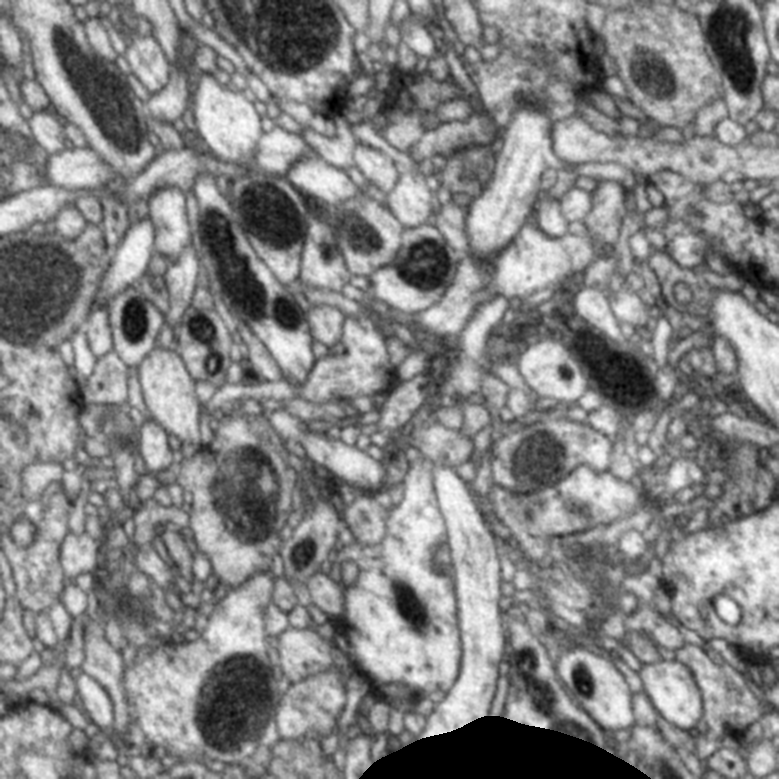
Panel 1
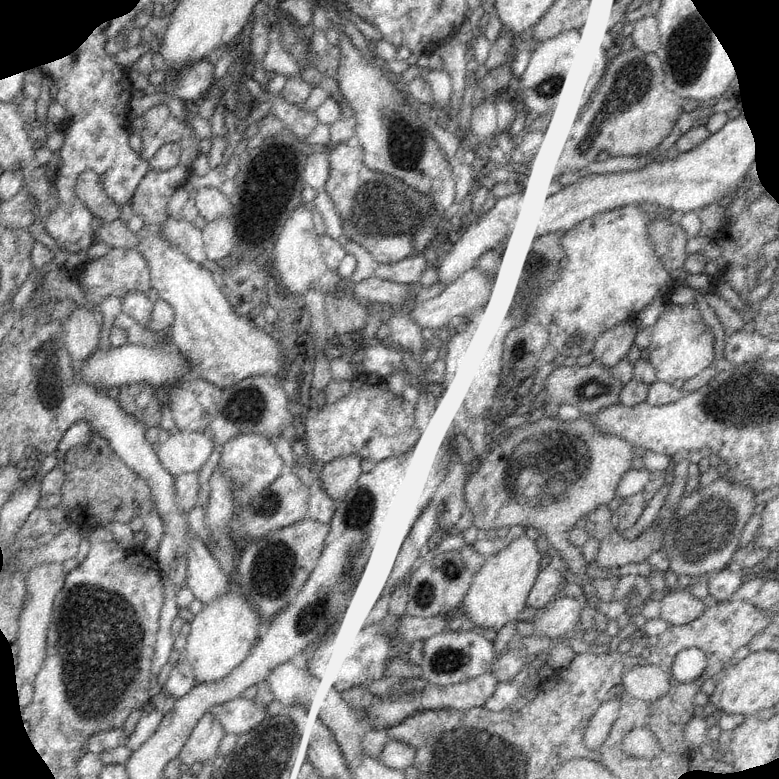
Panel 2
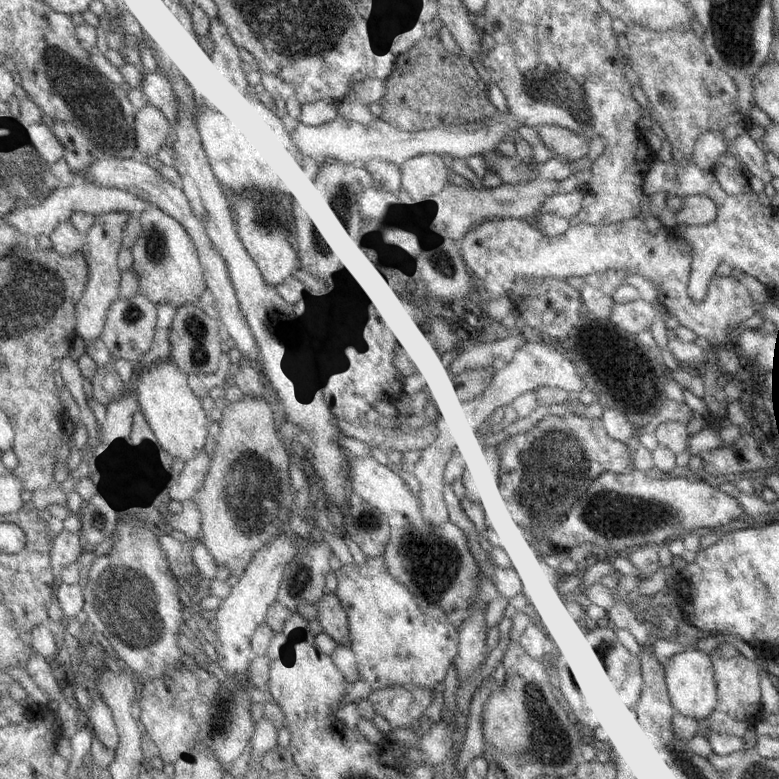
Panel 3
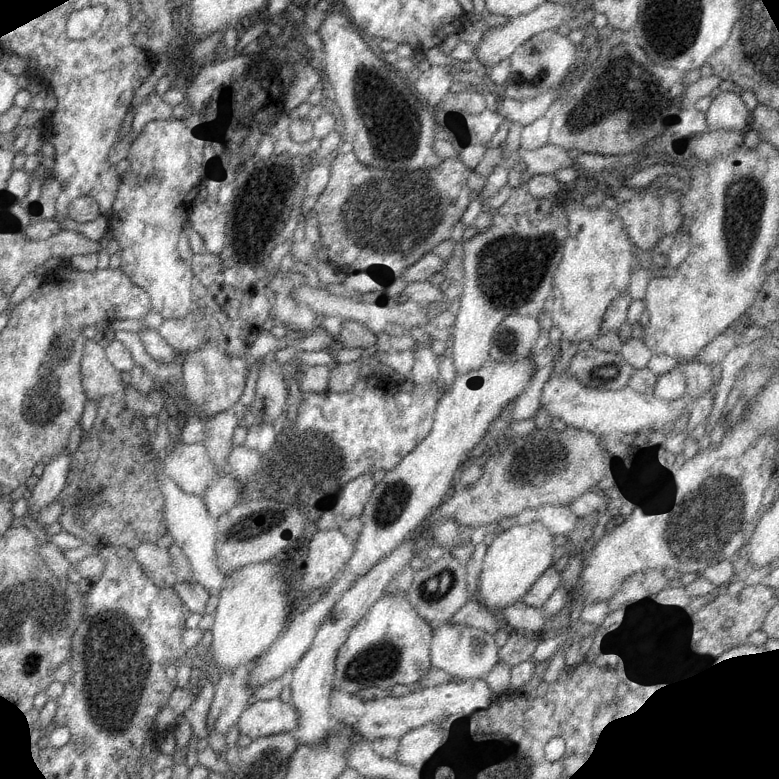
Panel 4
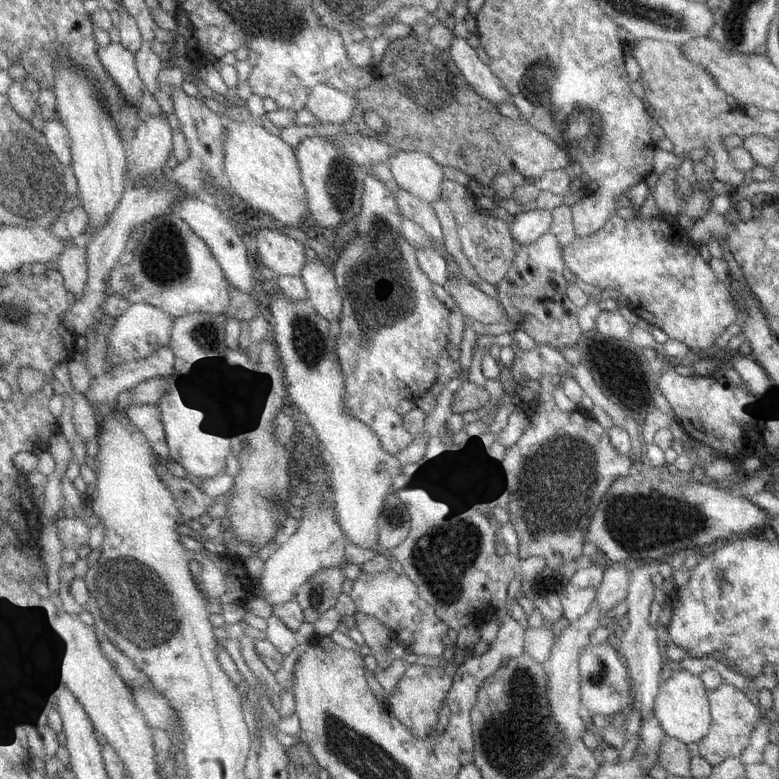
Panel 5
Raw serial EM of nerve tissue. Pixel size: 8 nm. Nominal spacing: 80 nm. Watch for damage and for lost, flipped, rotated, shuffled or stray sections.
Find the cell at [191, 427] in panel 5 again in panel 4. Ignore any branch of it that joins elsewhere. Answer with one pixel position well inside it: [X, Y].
[517, 555]

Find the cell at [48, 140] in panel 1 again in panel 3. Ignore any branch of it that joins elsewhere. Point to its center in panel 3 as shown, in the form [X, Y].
[42, 136]

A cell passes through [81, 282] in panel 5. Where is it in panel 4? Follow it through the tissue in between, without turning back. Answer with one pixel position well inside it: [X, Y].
[418, 744]

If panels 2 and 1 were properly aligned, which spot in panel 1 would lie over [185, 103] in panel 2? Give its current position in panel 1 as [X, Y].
[720, 329]

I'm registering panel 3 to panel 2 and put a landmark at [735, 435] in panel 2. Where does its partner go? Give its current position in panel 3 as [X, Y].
[197, 677]

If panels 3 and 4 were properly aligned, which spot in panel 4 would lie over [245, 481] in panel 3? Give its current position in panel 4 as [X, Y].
[535, 476]

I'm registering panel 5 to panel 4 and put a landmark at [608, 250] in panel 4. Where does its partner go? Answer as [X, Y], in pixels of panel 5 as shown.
[409, 641]

